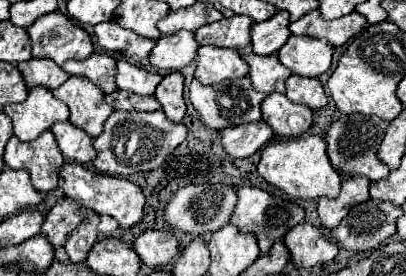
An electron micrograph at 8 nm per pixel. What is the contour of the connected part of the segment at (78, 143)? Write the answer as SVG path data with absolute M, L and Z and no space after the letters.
M55 122L51 126L51 132L55 134L55 140L65 160L81 162L81 164L95 160L93 138L85 130L73 126L71 122Z

